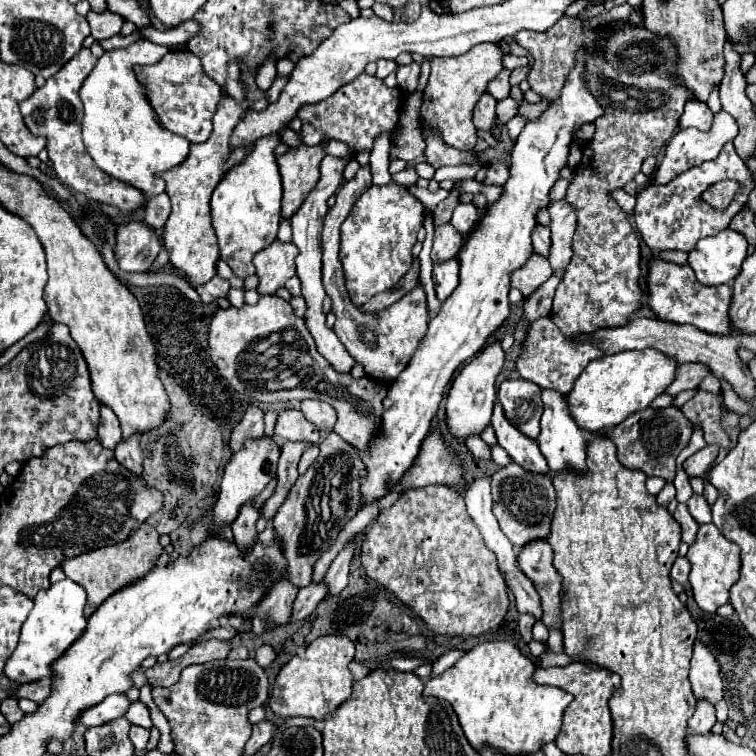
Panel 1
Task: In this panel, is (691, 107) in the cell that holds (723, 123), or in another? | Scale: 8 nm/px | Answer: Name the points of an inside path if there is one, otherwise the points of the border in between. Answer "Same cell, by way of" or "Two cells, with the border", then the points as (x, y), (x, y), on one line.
Two cells, with the border (679, 129), (694, 127), (698, 130), (701, 130), (702, 132), (707, 132), (712, 127), (715, 115)

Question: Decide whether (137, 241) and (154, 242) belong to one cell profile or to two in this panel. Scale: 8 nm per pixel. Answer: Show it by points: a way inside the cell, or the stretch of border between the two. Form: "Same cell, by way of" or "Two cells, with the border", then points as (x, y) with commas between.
Same cell, by way of (153, 238)

